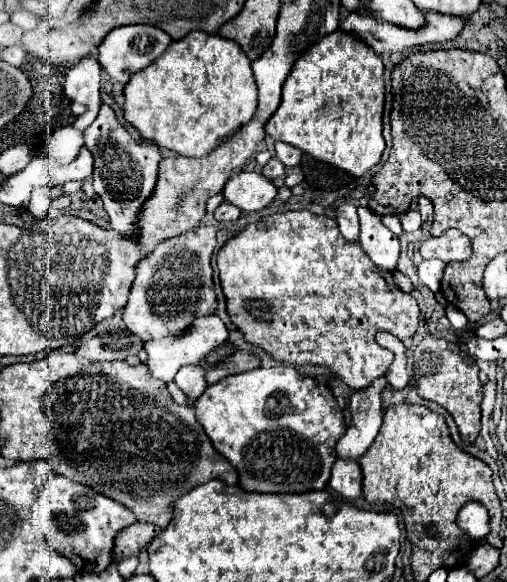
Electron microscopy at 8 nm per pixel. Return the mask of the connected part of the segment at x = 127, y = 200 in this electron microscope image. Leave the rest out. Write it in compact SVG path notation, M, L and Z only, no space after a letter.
M102 103L96 121L84 131L84 141L94 155L92 185L104 201L104 209L110 217L110 227L124 239L140 239L140 213L148 197L152 197L158 181L158 163L162 159L158 147L140 147L138 141L118 123L110 105Z

